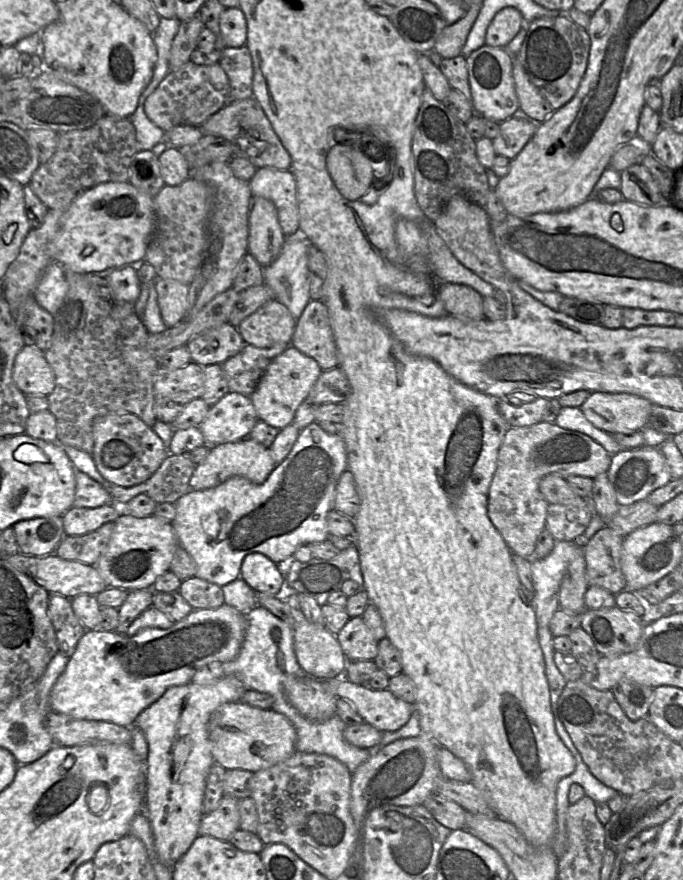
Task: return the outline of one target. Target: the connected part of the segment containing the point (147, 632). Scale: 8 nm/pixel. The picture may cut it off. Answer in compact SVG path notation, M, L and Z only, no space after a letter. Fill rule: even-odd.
M225 604L213 609L193 609L184 619L167 629L145 628L130 637L116 631L86 630L51 690L51 710L75 719L107 721L132 727L138 715L168 688L190 683L194 674L211 662L226 663L235 659L240 652L245 631L244 613Z

